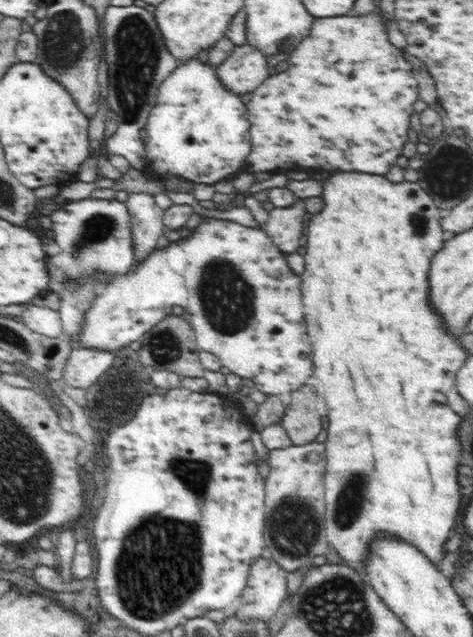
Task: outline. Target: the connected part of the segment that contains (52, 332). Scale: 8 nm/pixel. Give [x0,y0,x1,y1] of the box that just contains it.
[17,303,64,338]

